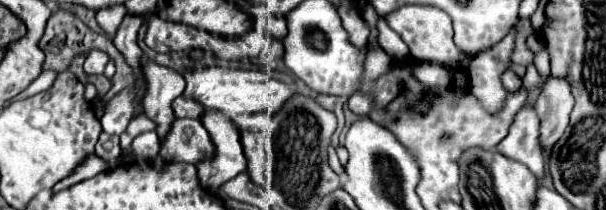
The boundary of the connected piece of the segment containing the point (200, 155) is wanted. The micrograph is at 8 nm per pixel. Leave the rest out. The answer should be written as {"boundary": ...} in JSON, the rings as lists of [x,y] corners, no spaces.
{"boundary":[[[175,119],[167,139],[161,143],[161,157],[165,161],[183,161],[197,165],[211,159],[215,145],[209,133],[197,119]]]}

